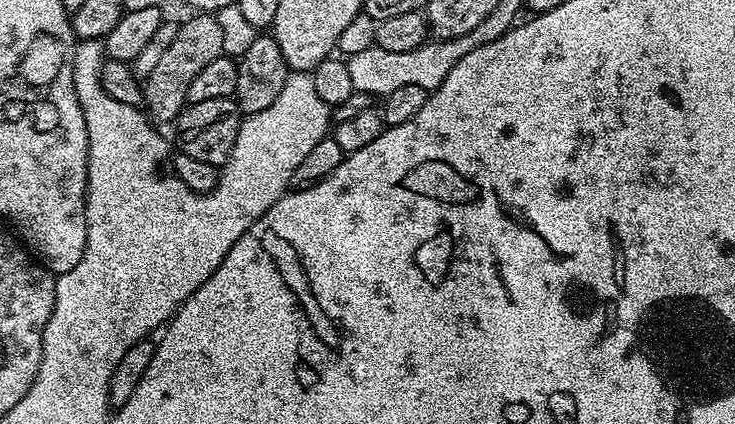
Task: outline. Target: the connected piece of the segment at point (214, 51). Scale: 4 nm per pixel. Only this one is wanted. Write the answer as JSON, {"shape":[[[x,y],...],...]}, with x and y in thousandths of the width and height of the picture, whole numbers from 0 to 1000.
{"shape":[[[261,33],[250,59],[246,54],[237,80],[237,99],[231,99],[231,111],[220,125],[220,139],[210,156],[210,175],[195,182],[195,252],[200,271],[208,285],[219,283],[212,285],[219,295],[233,295],[256,245],[256,215],[259,193],[264,193],[264,175],[271,175],[284,146],[291,146],[291,137],[301,132],[306,113],[307,99],[293,35]]]}

